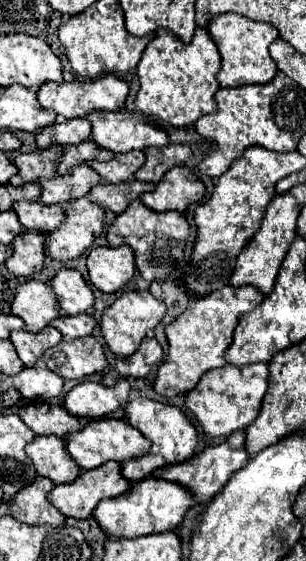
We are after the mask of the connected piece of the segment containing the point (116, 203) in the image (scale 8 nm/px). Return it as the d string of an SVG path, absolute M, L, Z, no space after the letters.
M126 180L120 184L98 184L90 190L90 198L100 204L102 208L110 208L114 214L124 212L132 200L136 200L142 192L152 190L152 182L140 182L140 180Z

